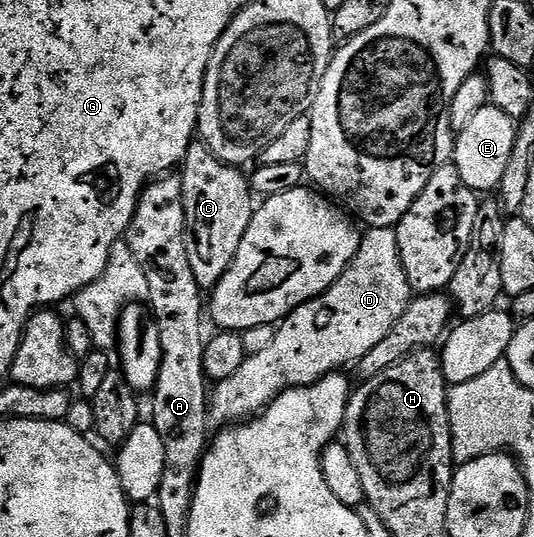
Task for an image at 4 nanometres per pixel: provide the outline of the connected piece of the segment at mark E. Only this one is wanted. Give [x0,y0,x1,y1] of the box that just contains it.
[451,105,517,193]

